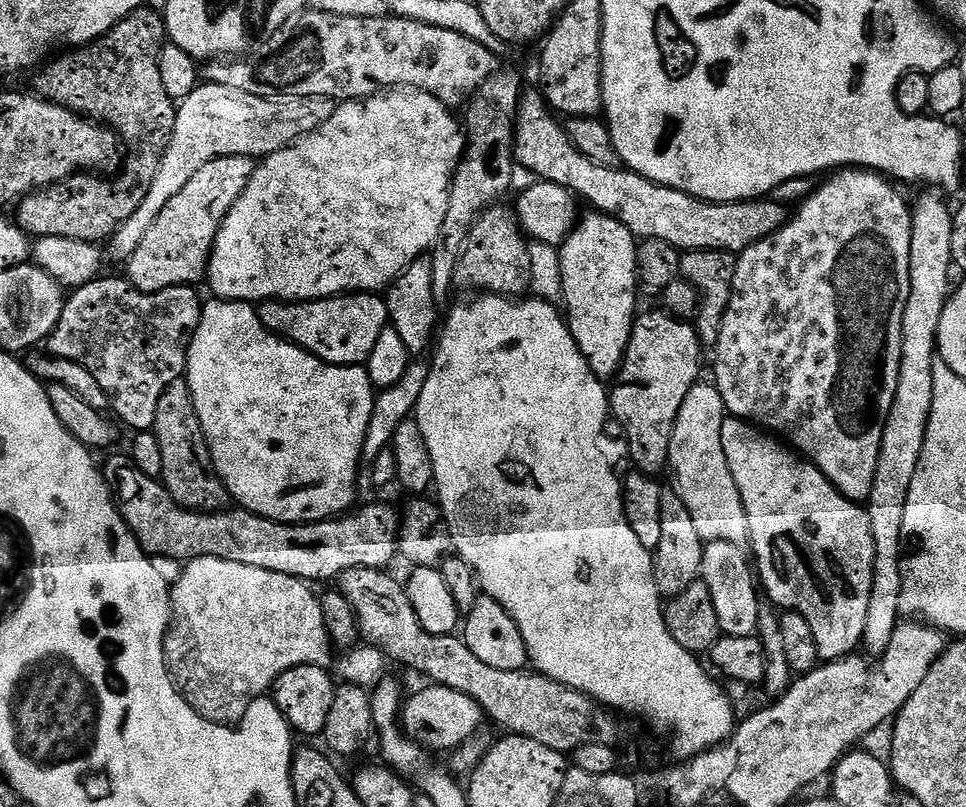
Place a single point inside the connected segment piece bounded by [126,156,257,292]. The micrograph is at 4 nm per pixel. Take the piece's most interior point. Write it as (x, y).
(174, 254)

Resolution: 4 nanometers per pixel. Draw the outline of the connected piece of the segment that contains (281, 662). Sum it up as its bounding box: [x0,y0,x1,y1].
[164,558,334,726]

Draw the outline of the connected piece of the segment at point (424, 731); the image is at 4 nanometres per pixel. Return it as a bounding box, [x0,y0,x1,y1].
[402,684,486,754]

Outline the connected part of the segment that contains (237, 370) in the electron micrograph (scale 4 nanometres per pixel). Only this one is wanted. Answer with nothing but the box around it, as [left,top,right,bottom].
[186,299,377,524]

